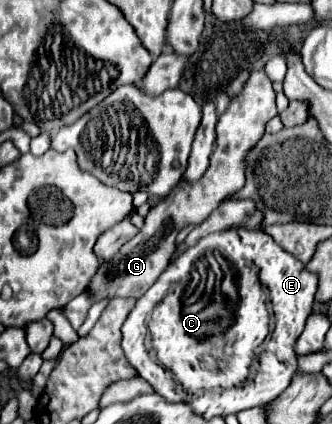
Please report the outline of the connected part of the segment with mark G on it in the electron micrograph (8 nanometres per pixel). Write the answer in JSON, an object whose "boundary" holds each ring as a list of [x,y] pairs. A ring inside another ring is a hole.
{"boundary":[[[263,70],[251,72],[243,92],[231,100],[229,108],[217,122],[217,148],[211,154],[211,164],[203,178],[193,184],[179,182],[167,198],[163,198],[157,206],[149,210],[145,226],[139,230],[139,234],[127,246],[123,246],[121,252],[117,252],[111,260],[99,266],[97,274],[89,284],[95,302],[99,302],[101,298],[117,296],[141,298],[145,290],[149,290],[149,286],[169,264],[169,258],[175,252],[175,236],[179,234],[179,230],[187,224],[201,224],[227,196],[241,190],[241,186],[245,184],[247,150],[251,150],[257,144],[257,140],[265,132],[265,124],[273,116],[277,116],[273,82]]]}

